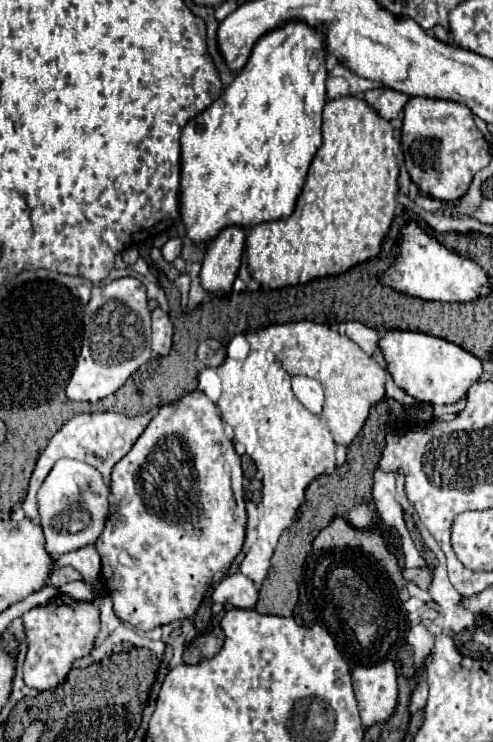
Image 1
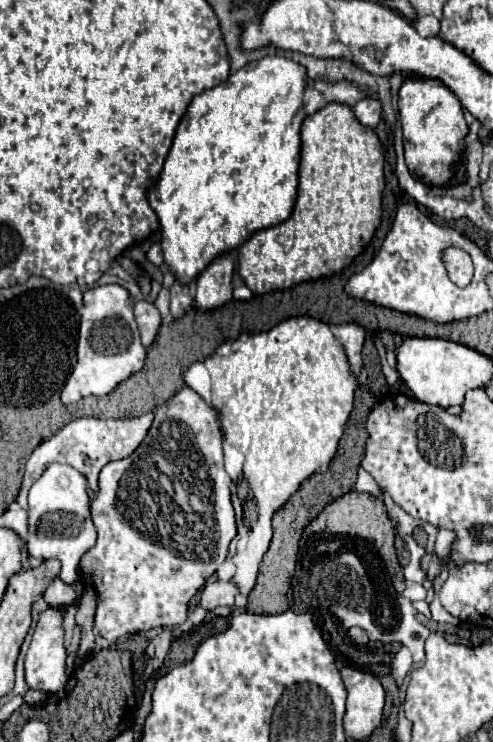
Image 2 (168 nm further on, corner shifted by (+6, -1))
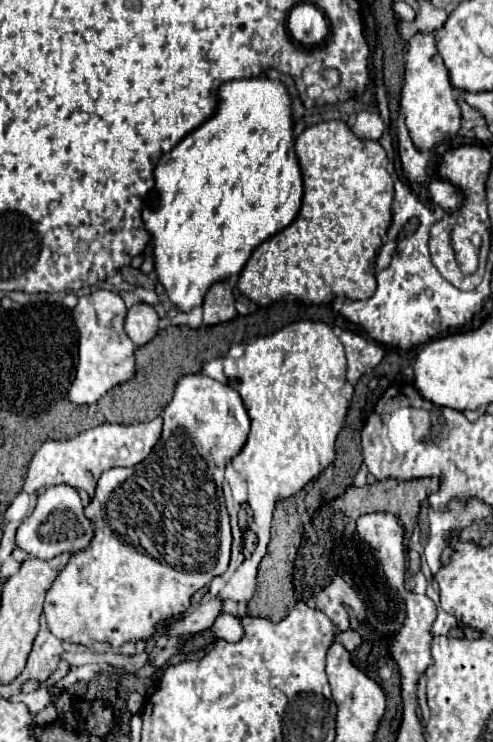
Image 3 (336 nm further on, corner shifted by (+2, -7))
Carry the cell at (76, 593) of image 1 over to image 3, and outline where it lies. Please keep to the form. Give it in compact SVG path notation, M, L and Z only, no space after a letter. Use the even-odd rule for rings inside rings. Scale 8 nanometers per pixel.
M65 484L51 486L39 494L33 514L23 520L15 538L19 548L23 548L29 556L35 556L41 560L55 558L57 554L63 554L63 552L69 552L69 554L81 552L91 544L91 540L93 540L93 526L83 512L81 496L73 486L65 486Z

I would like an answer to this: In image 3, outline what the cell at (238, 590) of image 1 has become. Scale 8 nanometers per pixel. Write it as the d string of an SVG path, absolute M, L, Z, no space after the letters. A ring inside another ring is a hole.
M213 598L209 602L203 602L195 612L187 614L187 618L177 620L175 624L169 626L169 636L185 636L185 634L193 634L193 632L201 632L213 626L217 614L223 608L223 600L221 598Z

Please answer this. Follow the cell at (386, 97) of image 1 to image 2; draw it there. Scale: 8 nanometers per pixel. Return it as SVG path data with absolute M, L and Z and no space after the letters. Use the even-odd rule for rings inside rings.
M363 98L357 102L357 106L353 108L355 118L369 128L375 128L381 122L381 104L373 98Z

